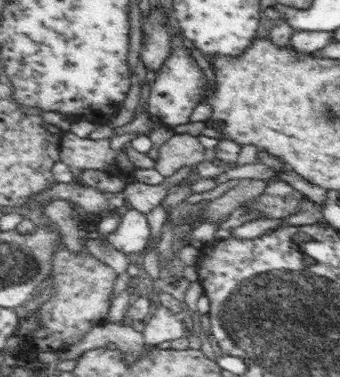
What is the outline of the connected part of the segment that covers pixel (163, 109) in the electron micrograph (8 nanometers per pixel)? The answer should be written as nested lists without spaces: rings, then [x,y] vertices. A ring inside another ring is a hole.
[[[173,48],[173,54],[175,56],[167,58],[163,68],[157,72],[153,85],[150,86],[151,90],[148,99],[149,114],[160,124],[171,129],[189,122],[193,109],[197,104],[201,103],[201,94],[203,94],[203,90],[207,86],[207,78],[205,78],[203,72],[197,72],[199,66],[197,66],[195,60],[191,60],[189,66],[181,62],[181,56],[185,56],[187,50]]]

